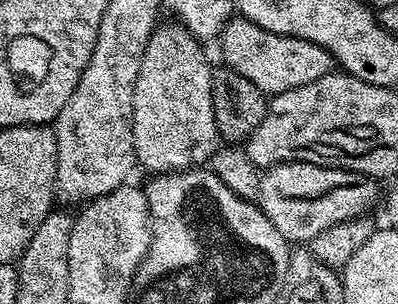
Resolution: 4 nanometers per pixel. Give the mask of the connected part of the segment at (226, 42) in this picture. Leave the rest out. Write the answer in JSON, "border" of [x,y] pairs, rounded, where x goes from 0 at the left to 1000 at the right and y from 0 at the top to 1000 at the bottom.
{"border":[[[583,59],[560,82],[555,132],[555,207],[588,237],[613,243],[613,257],[623,257],[678,322],[704,313],[714,296],[744,296],[744,283],[774,283],[774,270],[814,257],[842,220],[839,194],[824,178],[824,164],[754,125],[683,112],[643,86],[643,72],[631,66]]]}

